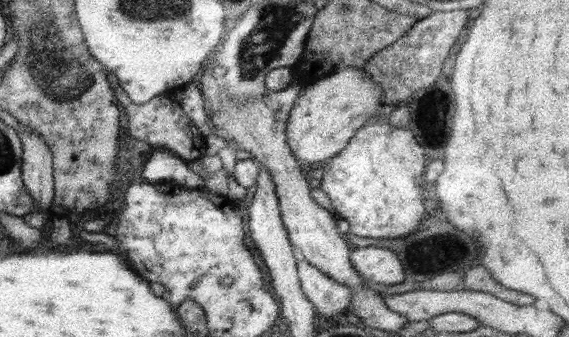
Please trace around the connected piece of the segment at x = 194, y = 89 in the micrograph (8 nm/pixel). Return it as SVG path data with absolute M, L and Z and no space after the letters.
M190 81L189 85L183 89L183 96L179 102L185 115L191 119L192 123L204 137L213 133L208 124L208 107L206 100L203 98L199 83Z

